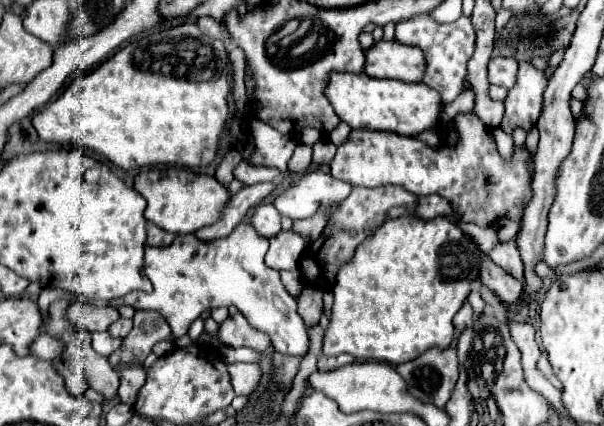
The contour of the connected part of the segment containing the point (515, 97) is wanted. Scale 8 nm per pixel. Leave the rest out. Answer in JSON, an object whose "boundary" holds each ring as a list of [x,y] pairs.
{"boundary":[[[519,62],[517,82],[505,98],[505,116],[501,128],[507,134],[511,134],[515,126],[523,126],[527,132],[531,130],[541,114],[543,93],[547,85],[548,80],[541,70],[533,68],[529,62]]]}

